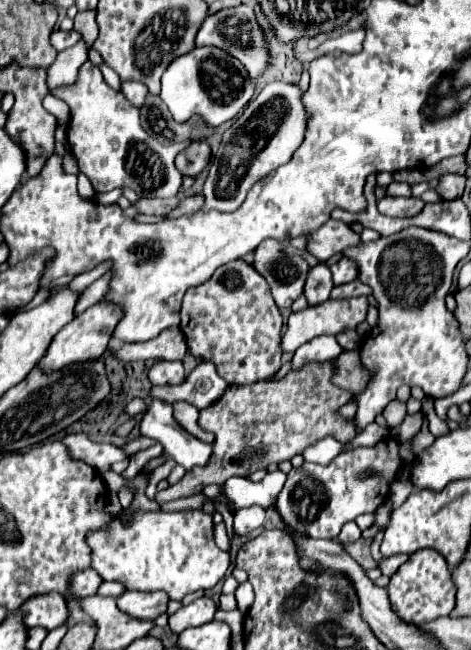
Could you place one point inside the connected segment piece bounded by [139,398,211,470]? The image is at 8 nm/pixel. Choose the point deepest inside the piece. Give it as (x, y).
(157, 422)

